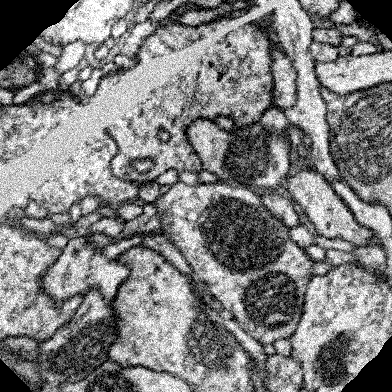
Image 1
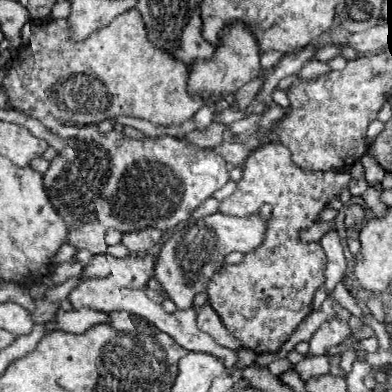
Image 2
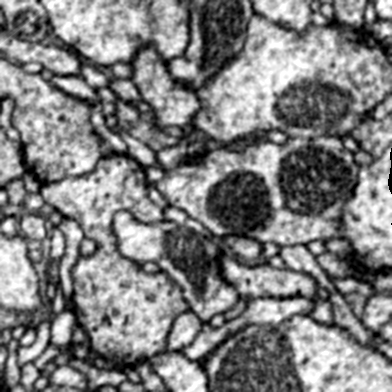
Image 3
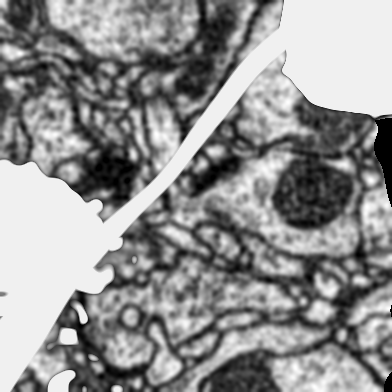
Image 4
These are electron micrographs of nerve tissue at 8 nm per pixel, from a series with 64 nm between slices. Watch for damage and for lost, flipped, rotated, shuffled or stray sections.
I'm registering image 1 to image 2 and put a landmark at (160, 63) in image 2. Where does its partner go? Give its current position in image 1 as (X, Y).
(133, 308)

